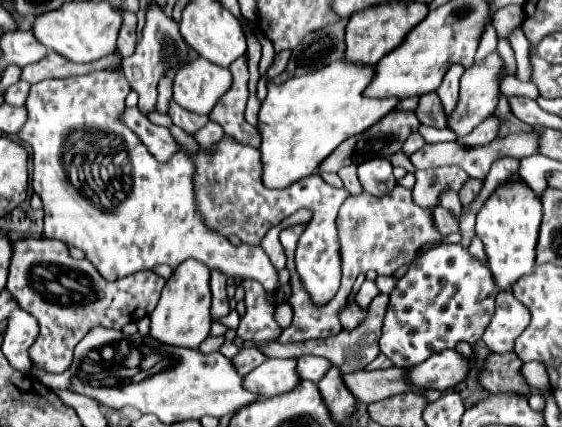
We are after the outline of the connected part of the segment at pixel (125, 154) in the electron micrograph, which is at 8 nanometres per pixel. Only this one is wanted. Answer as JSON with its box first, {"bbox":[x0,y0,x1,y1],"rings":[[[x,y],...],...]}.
{"bbox":[18,70,278,292],"rings":[[[104,70],[64,80],[42,80],[30,86],[24,104],[28,120],[20,128],[18,138],[32,148],[32,188],[44,202],[44,236],[84,250],[98,274],[108,282],[150,270],[158,264],[176,268],[184,260],[196,258],[212,270],[218,268],[228,276],[252,278],[258,280],[266,292],[278,292],[278,270],[260,246],[248,246],[244,242],[234,246],[228,238],[222,238],[204,224],[204,216],[196,206],[196,168],[186,150],[176,152],[168,162],[158,162],[140,138],[122,126],[120,114],[128,92],[130,84],[120,70]]]}

